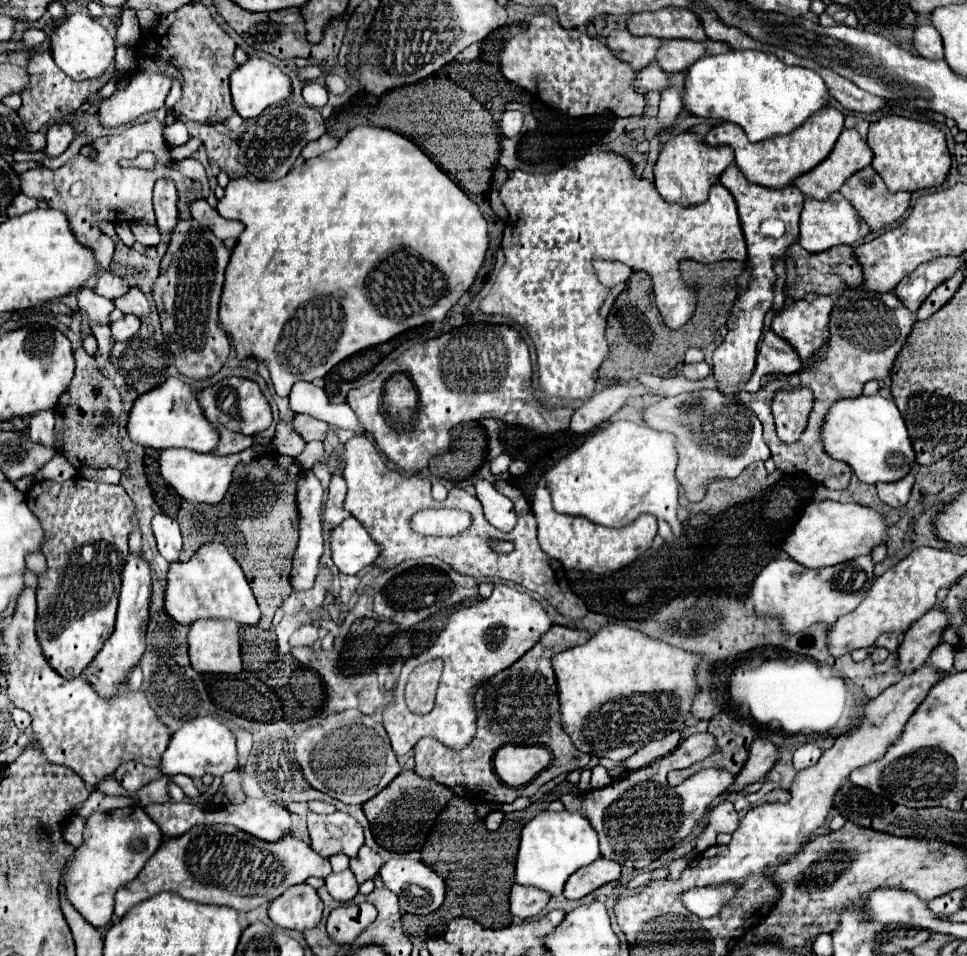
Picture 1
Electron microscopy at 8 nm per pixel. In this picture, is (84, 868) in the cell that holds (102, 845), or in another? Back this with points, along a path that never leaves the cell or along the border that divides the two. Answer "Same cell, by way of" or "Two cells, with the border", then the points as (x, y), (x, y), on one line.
Same cell, by way of (96, 859)

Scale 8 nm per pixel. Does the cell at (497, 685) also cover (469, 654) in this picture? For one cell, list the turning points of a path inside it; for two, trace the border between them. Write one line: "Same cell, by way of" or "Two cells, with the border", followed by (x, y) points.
Two cells, with the border (477, 719), (475, 711), (477, 689), (485, 681), (492, 678), (492, 676), (509, 668), (514, 662), (517, 662), (524, 656)

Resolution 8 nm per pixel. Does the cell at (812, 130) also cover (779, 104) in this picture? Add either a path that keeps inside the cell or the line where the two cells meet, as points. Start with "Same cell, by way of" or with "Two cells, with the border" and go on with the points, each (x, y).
Two cells, with the border (762, 141), (793, 132), (802, 124), (805, 124), (806, 120), (814, 117), (814, 114), (817, 114), (820, 110), (835, 104)

